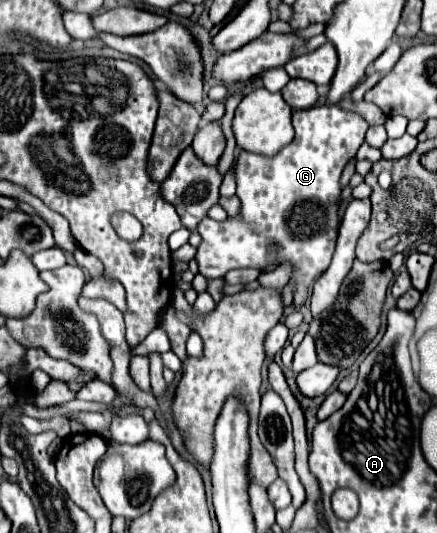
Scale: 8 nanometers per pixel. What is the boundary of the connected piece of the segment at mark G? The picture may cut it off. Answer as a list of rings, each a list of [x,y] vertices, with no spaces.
[[[316,105],[316,107],[310,107],[310,109],[298,109],[292,113],[292,125],[294,125],[294,141],[290,145],[286,145],[276,157],[264,157],[264,155],[254,155],[254,153],[248,153],[248,151],[242,151],[238,155],[238,161],[236,161],[236,181],[238,181],[238,189],[236,189],[236,195],[240,197],[240,211],[236,217],[232,217],[230,221],[212,221],[208,216],[202,219],[198,223],[198,233],[202,237],[202,243],[198,245],[196,249],[196,255],[194,255],[194,261],[198,263],[198,271],[206,277],[206,279],[216,279],[216,277],[224,277],[230,269],[240,269],[240,267],[252,267],[252,269],[258,269],[258,271],[270,271],[270,269],[276,269],[280,265],[286,265],[290,263],[292,265],[292,275],[290,275],[290,283],[294,285],[294,307],[302,307],[306,303],[306,297],[308,297],[308,287],[312,285],[314,279],[318,279],[330,265],[332,261],[332,253],[334,253],[334,247],[336,247],[336,237],[338,237],[338,207],[340,207],[340,175],[342,175],[342,169],[344,165],[356,155],[358,147],[362,145],[364,141],[364,135],[366,135],[366,129],[368,129],[368,123],[356,115],[356,113],[348,113],[348,111],[342,111],[340,107],[336,105]]]

